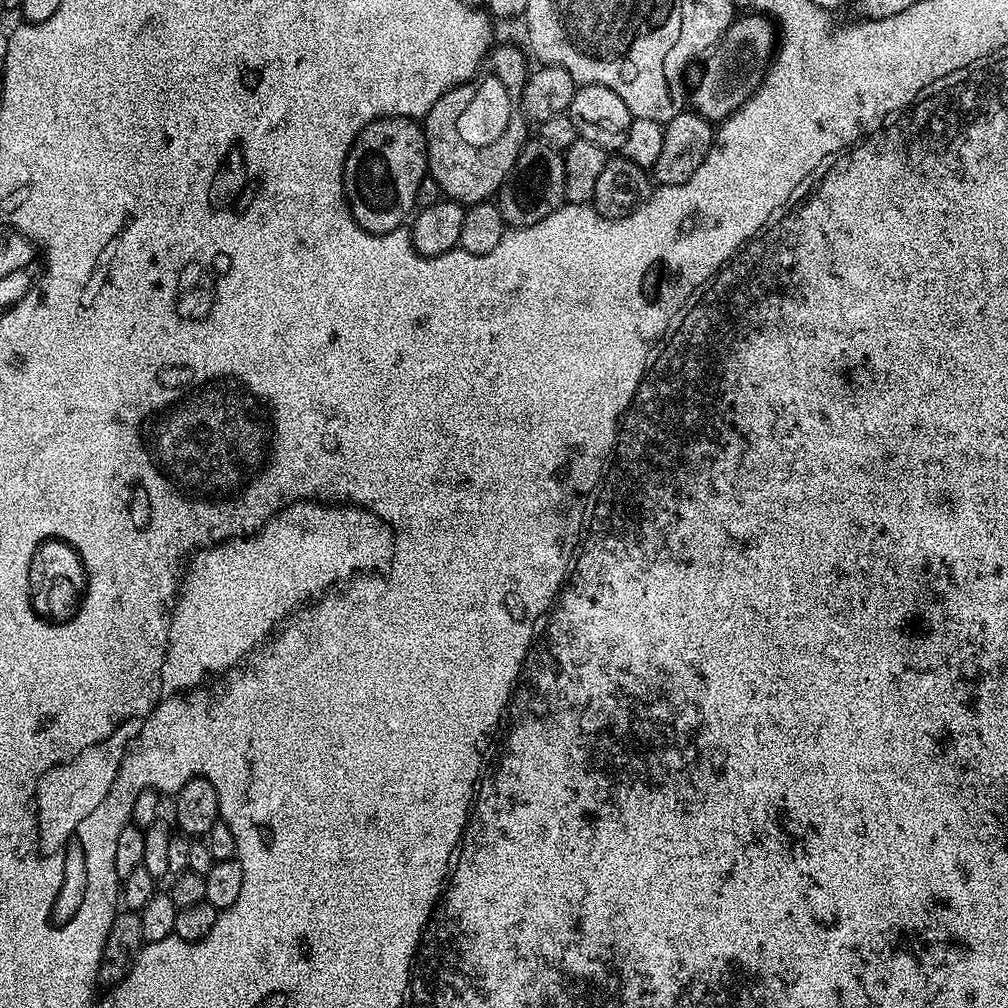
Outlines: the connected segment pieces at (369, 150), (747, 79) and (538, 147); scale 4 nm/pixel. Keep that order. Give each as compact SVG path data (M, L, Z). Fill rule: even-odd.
M386 116L367 124L358 134L358 138L352 143L352 149L348 152L348 157L344 163L344 197L348 199L350 210L354 214L356 223L361 224L367 232L393 232L394 229L401 227L409 219L410 213L416 208L416 195L418 194L418 182L428 171L428 147L424 141L424 129L415 119L406 116Z
M737 15L724 32L722 39L716 43L716 47L711 49L710 55L703 61L704 73L701 74L696 89L693 92L691 89L690 92L691 107L707 120L724 121L727 116L739 110L764 81L764 73L774 59L774 49L777 44L777 29L767 15Z
M539 138L529 139L520 149L518 158L510 174L506 174L498 193L498 203L505 225L525 228L534 226L534 222L542 222L566 203L565 190L566 170L563 155Z

